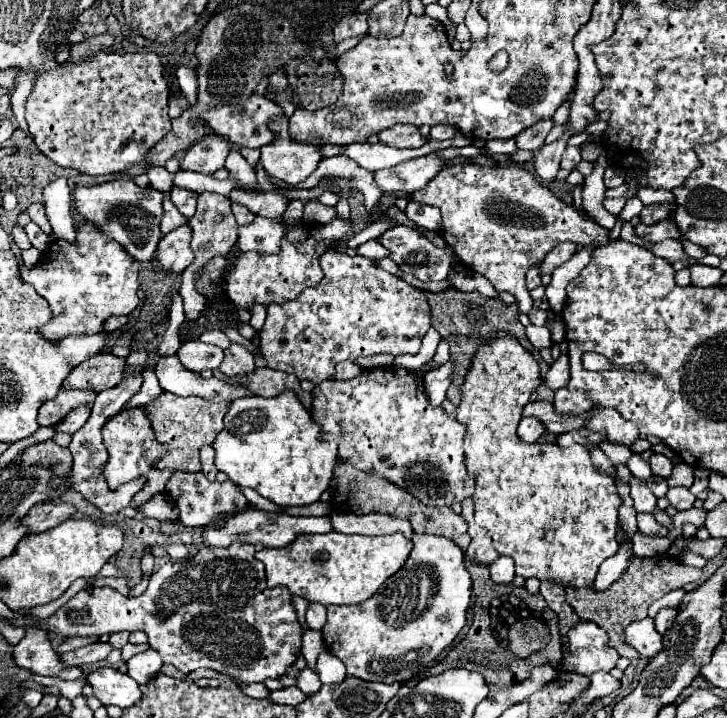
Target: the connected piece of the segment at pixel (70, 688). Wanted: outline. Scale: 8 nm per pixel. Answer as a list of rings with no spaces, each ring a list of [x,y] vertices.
[[[35,674],[32,680],[44,686],[56,686],[59,689],[60,695],[71,700],[81,695],[82,689],[85,685],[84,679],[75,681],[65,681],[58,677],[46,677]]]

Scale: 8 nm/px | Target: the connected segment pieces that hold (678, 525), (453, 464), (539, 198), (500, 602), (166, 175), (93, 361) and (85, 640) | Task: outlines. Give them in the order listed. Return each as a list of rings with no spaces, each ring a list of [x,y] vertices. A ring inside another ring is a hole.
[[[691,508],[687,511],[680,511],[672,517],[673,529],[668,533],[667,538],[672,542],[682,535],[682,526],[685,522],[693,523],[697,527],[704,526],[707,512],[702,508]]]
[[[381,365],[363,369],[349,381],[321,381],[321,385],[315,385],[311,395],[311,419],[315,425],[319,425],[321,439],[337,441],[339,461],[345,461],[369,475],[391,481],[393,485],[417,497],[423,505],[443,507],[465,499],[465,425],[457,421],[455,413],[445,413],[443,407],[429,405],[425,385],[423,381],[417,381],[417,373],[395,365]]]
[[[447,165],[425,189],[413,193],[413,199],[441,209],[441,235],[467,269],[487,277],[497,291],[511,293],[517,299],[519,311],[525,313],[533,325],[547,327],[553,343],[563,343],[565,329],[557,317],[549,321],[547,311],[533,307],[531,295],[525,287],[525,273],[533,263],[543,261],[545,255],[563,241],[573,241],[583,247],[609,245],[611,239],[607,229],[599,227],[591,219],[585,219],[573,205],[565,205],[527,169],[517,165]]]
[[[467,565],[473,577],[473,621],[465,635],[453,643],[447,655],[433,667],[425,671],[427,677],[439,675],[449,667],[465,667],[465,669],[511,669],[511,683],[523,681],[531,675],[531,669],[543,661],[559,661],[561,659],[561,633],[559,619],[549,609],[545,599],[539,593],[529,593],[525,587],[497,585],[489,577],[487,567]],[[515,629],[519,633],[519,643],[523,645],[523,655],[515,655],[509,647],[509,633]]]
[[[149,167],[145,173],[147,173],[153,189],[157,189],[161,193],[169,193],[173,189],[173,175],[165,167]]]
[[[99,353],[97,357],[91,357],[75,367],[75,373],[71,373],[63,381],[63,389],[93,389],[95,393],[101,393],[101,389],[109,389],[123,381],[125,371],[125,359],[115,357],[111,353]]]
[[[67,637],[67,639],[57,647],[57,653],[63,655],[63,653],[67,653],[67,651],[75,651],[75,649],[79,649],[79,647],[83,647],[83,645],[93,643],[93,641],[95,641],[93,637]]]

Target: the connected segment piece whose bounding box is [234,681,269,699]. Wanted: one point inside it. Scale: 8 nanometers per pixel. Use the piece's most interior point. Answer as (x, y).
(256, 690)

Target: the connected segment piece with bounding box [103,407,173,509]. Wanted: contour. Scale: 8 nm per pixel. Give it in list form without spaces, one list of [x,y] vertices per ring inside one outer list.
[[[135,407],[135,409],[125,409],[125,411],[113,415],[103,427],[103,443],[109,451],[109,461],[103,469],[103,475],[105,475],[105,481],[109,483],[111,489],[121,487],[123,483],[127,483],[135,477],[147,479],[143,491],[139,491],[133,501],[135,509],[141,509],[153,495],[165,493],[167,479],[173,475],[173,471],[155,467],[155,463],[161,459],[161,455],[165,455],[167,447],[161,445],[159,441],[155,441],[155,433],[153,433],[153,427],[151,427],[151,421],[149,421],[145,409]]]

